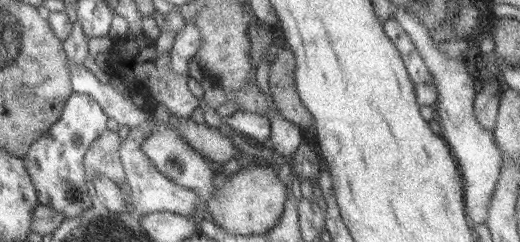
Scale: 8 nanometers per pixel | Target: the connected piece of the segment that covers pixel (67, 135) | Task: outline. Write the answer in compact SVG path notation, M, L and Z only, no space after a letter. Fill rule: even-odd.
M74 91L69 95L60 119L30 144L23 157L26 171L38 191L38 204L52 206L52 209L62 212L66 219L92 208L95 200L87 191L84 156L94 140L107 129L108 118L102 106L89 95Z

